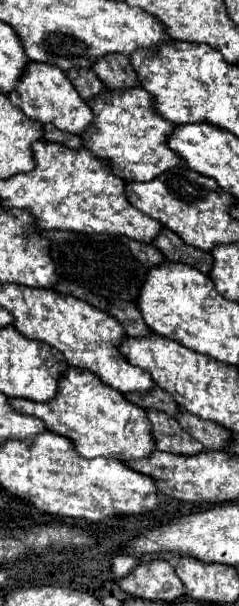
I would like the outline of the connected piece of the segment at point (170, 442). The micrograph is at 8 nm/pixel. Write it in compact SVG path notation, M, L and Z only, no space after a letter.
M154 408L146 410L146 416L152 424L152 436L156 438L156 450L172 452L172 454L198 454L204 446L196 442L186 430L180 428L180 424Z

